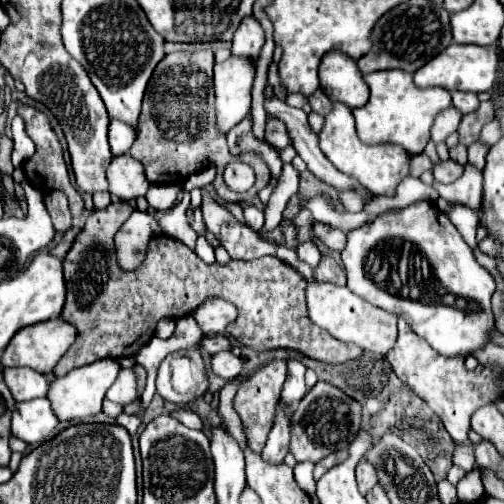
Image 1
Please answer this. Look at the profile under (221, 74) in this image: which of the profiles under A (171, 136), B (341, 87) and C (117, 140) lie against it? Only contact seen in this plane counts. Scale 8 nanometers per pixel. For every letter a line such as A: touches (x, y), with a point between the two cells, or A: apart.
A: touches (215, 105)
B: apart
C: apart

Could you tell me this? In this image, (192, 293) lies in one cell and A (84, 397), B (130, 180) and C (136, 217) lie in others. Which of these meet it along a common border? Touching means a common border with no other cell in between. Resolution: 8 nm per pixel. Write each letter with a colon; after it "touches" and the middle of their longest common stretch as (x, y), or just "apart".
A: touches (85, 365)
B: touches (120, 199)
C: touches (115, 253)

